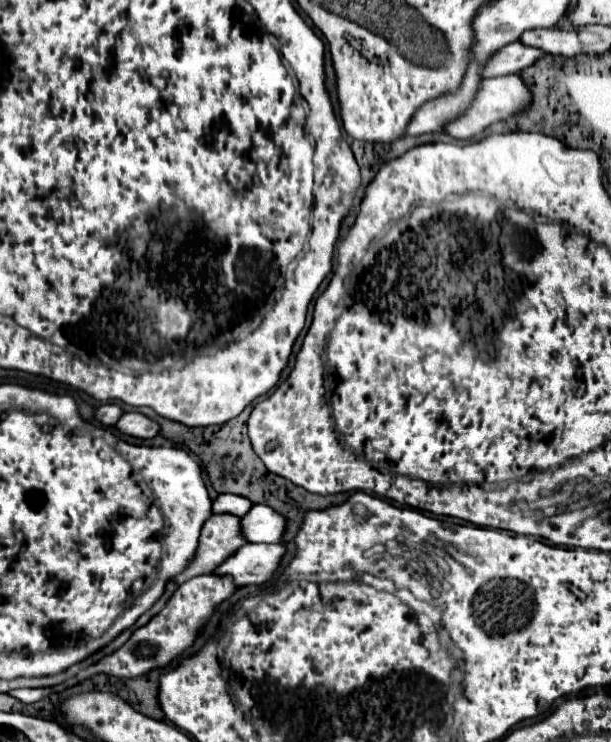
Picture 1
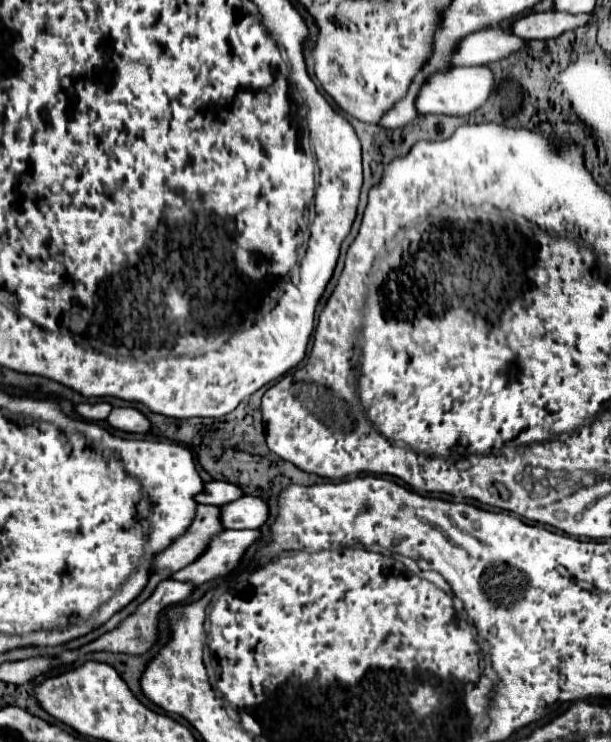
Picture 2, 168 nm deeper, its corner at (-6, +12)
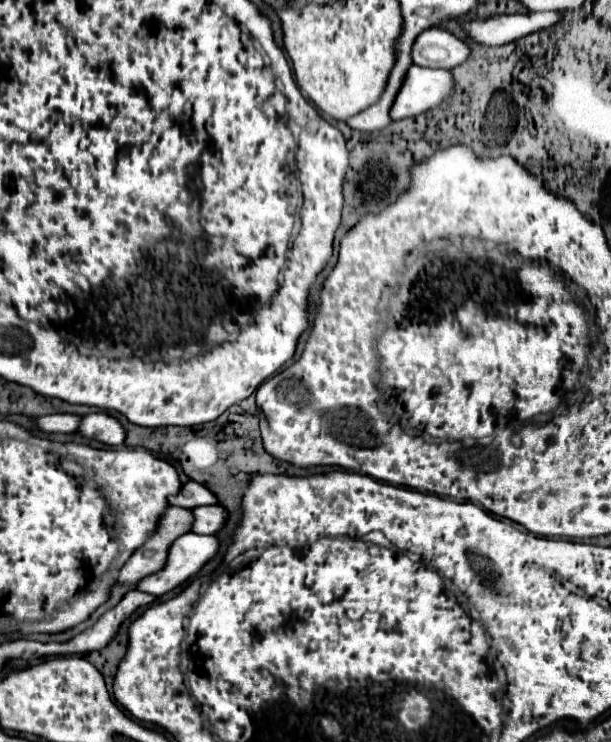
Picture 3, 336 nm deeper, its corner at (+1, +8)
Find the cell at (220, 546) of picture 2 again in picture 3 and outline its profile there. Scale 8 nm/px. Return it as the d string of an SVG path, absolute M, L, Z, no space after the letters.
M184 534L174 540L168 550L166 564L148 576L144 576L136 590L162 596L168 590L174 590L190 576L200 572L200 568L218 552L218 538L216 536L198 536L198 534Z

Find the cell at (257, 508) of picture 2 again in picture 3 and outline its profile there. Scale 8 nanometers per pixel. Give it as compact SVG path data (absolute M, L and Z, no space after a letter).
M218 504L192 508L192 516L194 520L192 520L190 532L194 534L216 534L224 526L224 520L226 520L226 512Z

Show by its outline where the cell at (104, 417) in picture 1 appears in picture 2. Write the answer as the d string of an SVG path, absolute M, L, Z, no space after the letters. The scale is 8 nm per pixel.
M97 402L97 404L77 404L75 410L91 422L99 422L99 420L107 420L109 412L111 412L111 404L109 402Z

